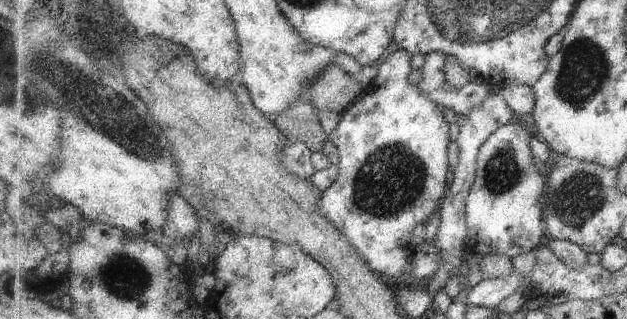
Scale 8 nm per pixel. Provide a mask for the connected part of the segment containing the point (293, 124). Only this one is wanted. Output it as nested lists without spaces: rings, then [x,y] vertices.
[[[307,99],[299,100],[293,108],[281,114],[267,116],[291,143],[301,141],[313,153],[323,150],[323,144],[327,142],[327,134],[321,127],[316,108]]]

